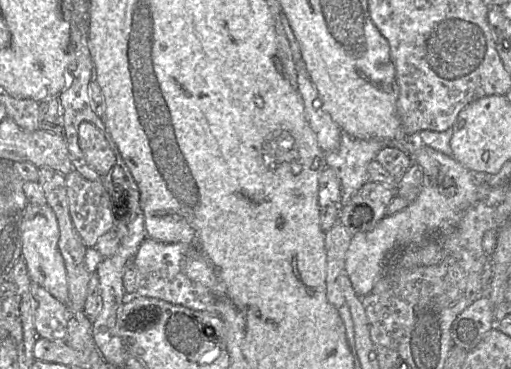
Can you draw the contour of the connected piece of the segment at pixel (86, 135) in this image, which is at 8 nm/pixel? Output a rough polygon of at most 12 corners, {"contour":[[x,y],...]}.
{"contour":[[90,122],[79,126],[79,145],[100,175],[116,163],[101,131]]}

